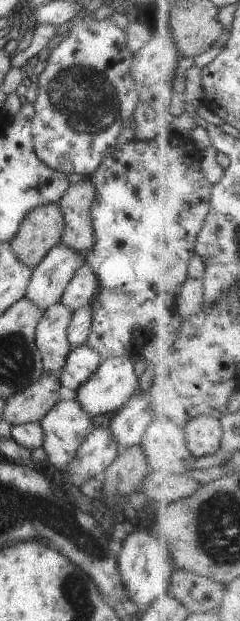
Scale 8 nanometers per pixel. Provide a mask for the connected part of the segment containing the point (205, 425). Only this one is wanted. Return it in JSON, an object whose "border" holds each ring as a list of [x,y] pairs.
{"border":[[[212,416],[193,419],[184,427],[188,449],[197,458],[216,455],[222,447],[224,428],[221,420]]]}

